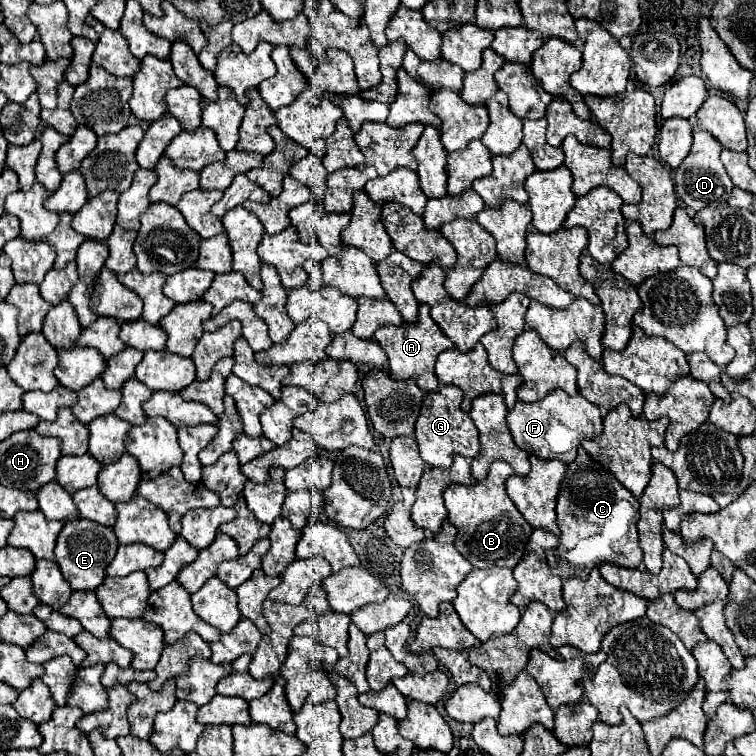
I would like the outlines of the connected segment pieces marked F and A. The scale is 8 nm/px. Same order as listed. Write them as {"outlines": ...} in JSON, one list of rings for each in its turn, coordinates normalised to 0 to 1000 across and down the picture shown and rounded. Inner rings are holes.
{"outlines":[[[[731,516],[718,529],[702,534],[684,529],[681,540],[671,548],[671,561],[681,587],[689,595],[718,608],[742,608],[747,614],[761,608],[769,582],[792,577],[798,571],[795,542],[771,524],[750,524],[745,516]]],[[[554,402],[552,423],[544,426],[544,429],[533,426],[528,431],[507,431],[507,434],[499,434],[496,450],[501,452],[501,458],[509,463],[512,474],[515,474],[515,495],[517,495],[520,503],[549,500],[552,503],[552,511],[560,519],[575,519],[581,513],[581,503],[575,497],[575,476],[578,476],[578,471],[583,466],[594,463],[599,458],[599,452],[573,426],[573,421],[567,418],[565,402]]]]}

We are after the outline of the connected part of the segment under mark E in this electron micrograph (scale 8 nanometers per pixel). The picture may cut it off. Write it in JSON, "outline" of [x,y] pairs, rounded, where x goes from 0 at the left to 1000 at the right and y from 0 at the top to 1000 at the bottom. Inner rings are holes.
{"outline":[[[102,685],[86,690],[75,722],[73,722],[73,741],[81,751],[81,759],[94,772],[97,780],[126,780],[139,762],[139,751],[152,738],[152,730],[157,725],[157,714],[149,704],[149,698],[128,693],[115,685]]]}

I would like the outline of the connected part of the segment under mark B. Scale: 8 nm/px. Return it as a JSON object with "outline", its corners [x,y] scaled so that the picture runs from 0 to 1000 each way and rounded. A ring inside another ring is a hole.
{"outline":[[[657,608],[649,614],[642,635],[628,638],[623,643],[597,640],[586,648],[586,661],[591,669],[591,688],[604,698],[602,725],[612,733],[615,741],[626,746],[626,751],[649,751],[649,749],[671,749],[679,751],[687,746],[694,717],[702,709],[705,698],[692,685],[692,680],[681,672],[668,651],[668,635],[679,627],[679,619]]]}

